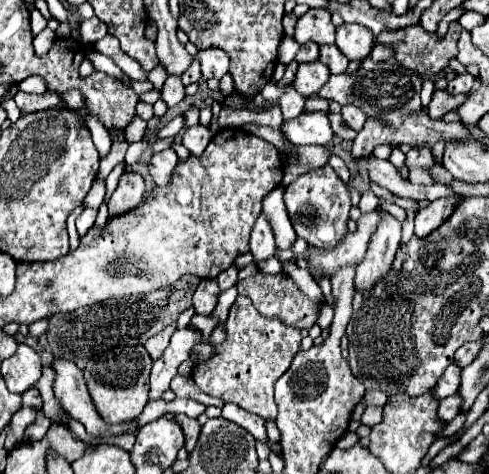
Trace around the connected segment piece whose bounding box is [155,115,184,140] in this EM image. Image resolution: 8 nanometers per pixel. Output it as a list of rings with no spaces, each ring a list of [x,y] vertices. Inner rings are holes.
[[[177,116],[155,134],[158,140],[176,136],[184,127],[183,116]]]

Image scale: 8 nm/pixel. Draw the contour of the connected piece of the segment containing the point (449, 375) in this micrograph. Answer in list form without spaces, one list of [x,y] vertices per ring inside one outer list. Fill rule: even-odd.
[[[454,362],[446,368],[446,372],[442,374],[442,378],[438,380],[438,384],[434,386],[436,390],[436,398],[446,398],[454,392],[458,392],[458,380],[460,380],[460,366],[454,366]]]

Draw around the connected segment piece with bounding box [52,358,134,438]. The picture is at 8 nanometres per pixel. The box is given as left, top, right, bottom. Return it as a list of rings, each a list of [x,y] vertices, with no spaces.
[[[54,358],[52,368],[56,372],[54,378],[54,394],[58,398],[58,402],[62,404],[62,408],[76,420],[80,420],[86,426],[86,432],[92,436],[110,436],[110,434],[124,434],[124,432],[132,432],[134,426],[130,424],[116,424],[110,426],[106,424],[94,404],[92,398],[88,394],[86,388],[86,380],[82,376],[82,370],[68,358]]]

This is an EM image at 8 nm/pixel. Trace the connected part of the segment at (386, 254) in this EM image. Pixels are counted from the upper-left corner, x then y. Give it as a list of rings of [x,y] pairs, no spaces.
[[[386,214],[374,232],[374,238],[370,240],[362,264],[356,268],[356,280],[354,280],[356,290],[370,292],[374,288],[374,282],[386,278],[396,258],[400,232],[402,232],[402,224],[394,216]]]

